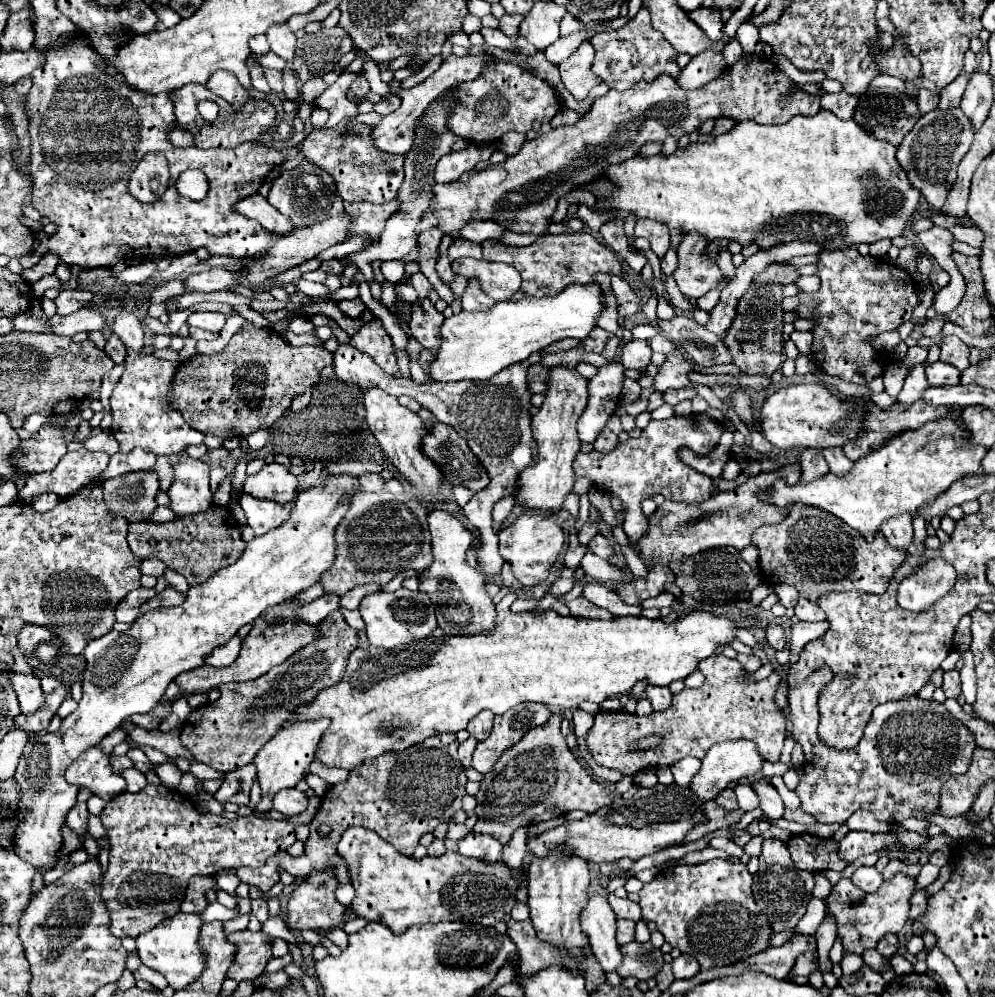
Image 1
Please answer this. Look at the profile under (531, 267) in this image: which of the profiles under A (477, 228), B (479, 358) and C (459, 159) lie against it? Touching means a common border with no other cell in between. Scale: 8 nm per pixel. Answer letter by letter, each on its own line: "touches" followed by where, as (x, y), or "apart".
A: touches (488, 239)
B: touches (550, 295)
C: apart

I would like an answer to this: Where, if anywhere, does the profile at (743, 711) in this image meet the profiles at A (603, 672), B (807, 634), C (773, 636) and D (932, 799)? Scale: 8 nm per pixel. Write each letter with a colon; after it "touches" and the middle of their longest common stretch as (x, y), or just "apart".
A: touches (705, 660)
B: apart
C: apart
D: touches (787, 722)

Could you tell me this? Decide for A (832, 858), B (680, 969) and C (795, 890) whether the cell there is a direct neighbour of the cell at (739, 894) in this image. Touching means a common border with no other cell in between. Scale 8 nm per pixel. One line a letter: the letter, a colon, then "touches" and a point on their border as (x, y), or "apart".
A: apart
B: touches (693, 957)
C: touches (759, 908)

